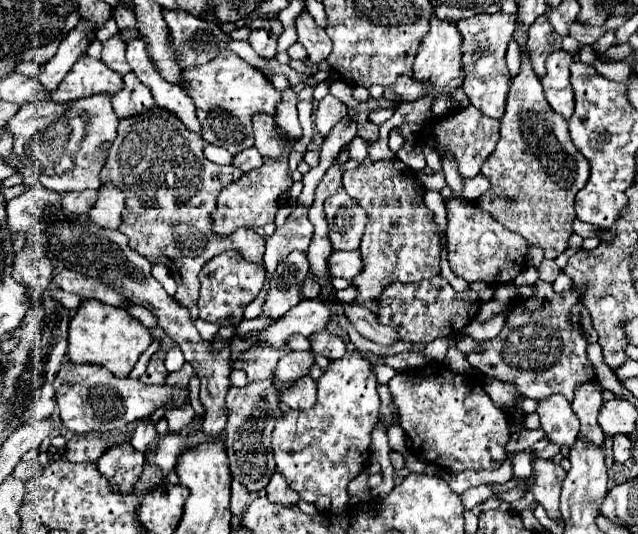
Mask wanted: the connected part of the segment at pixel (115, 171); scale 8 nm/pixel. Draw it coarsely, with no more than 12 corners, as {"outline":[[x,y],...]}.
{"outline":[[151,107],[123,119],[101,181],[127,195],[129,247],[165,265],[199,317],[203,263],[263,263],[251,227],[213,231],[243,177]]}

